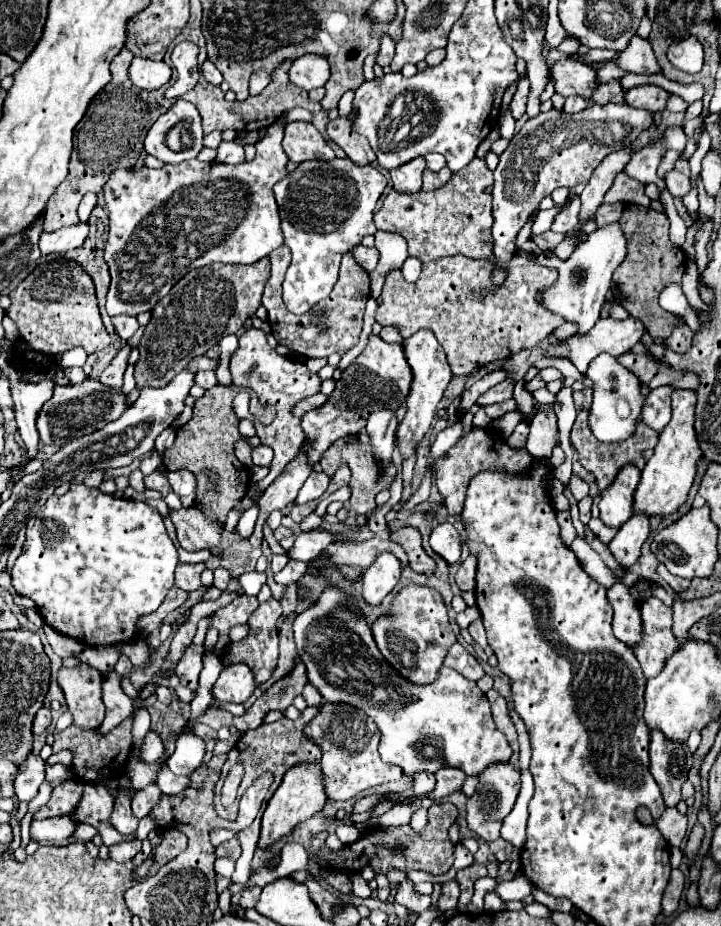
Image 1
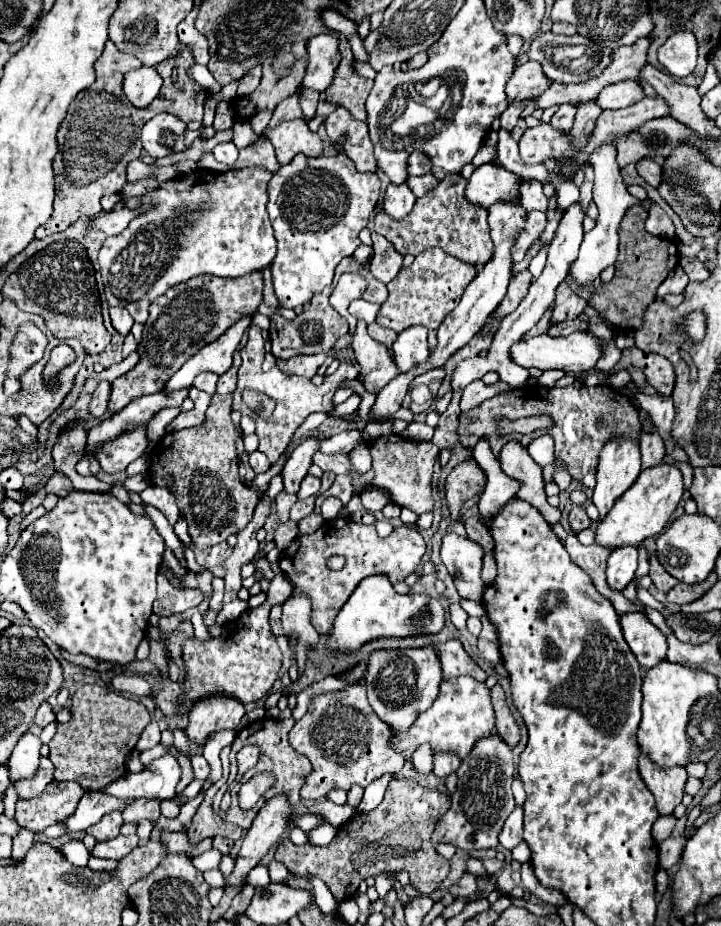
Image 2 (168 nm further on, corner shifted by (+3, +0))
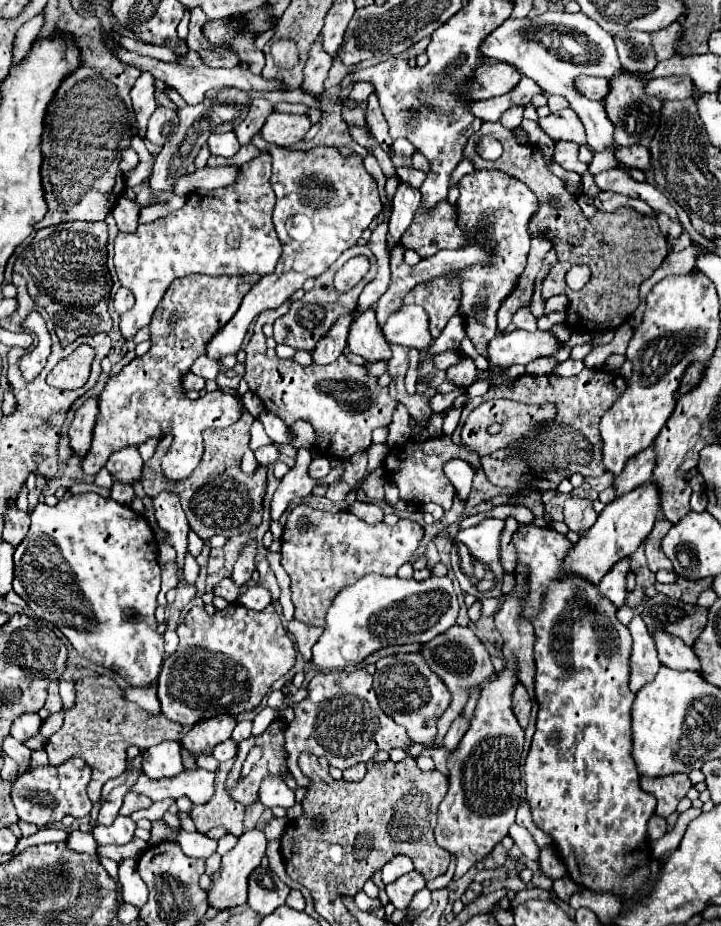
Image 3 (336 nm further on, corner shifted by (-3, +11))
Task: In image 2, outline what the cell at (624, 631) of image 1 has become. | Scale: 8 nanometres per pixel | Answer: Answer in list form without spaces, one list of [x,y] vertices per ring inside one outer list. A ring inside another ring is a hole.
[[[625,612],[619,616],[619,624],[639,664],[643,664],[645,668],[651,668],[665,658],[667,654],[665,636],[659,632],[659,628],[655,628],[647,620],[643,612]]]

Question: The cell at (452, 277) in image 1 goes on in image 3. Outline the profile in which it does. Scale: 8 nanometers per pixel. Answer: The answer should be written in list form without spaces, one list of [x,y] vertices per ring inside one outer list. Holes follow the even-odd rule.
[[[433,279],[427,283],[415,285],[403,299],[403,303],[415,303],[425,309],[429,315],[429,331],[433,337],[439,337],[445,329],[449,317],[457,313],[457,297],[461,297],[461,289],[453,285],[453,281]]]

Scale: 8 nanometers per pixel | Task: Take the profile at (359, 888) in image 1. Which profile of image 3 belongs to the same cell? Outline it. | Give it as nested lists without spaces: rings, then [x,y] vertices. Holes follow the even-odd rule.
[[[411,871],[411,873],[403,875],[401,879],[397,879],[395,883],[387,885],[385,891],[395,908],[403,910],[408,907],[414,894],[421,891],[423,887],[425,887],[425,879],[421,879],[421,875],[417,871]]]

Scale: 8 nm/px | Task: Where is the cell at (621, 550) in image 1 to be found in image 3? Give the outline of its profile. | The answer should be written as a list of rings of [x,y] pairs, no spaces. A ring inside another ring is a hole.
[[[629,559],[619,561],[599,583],[599,593],[609,599],[615,609],[621,609],[625,603],[625,595],[627,595],[627,587],[625,587],[625,577],[629,573]]]

